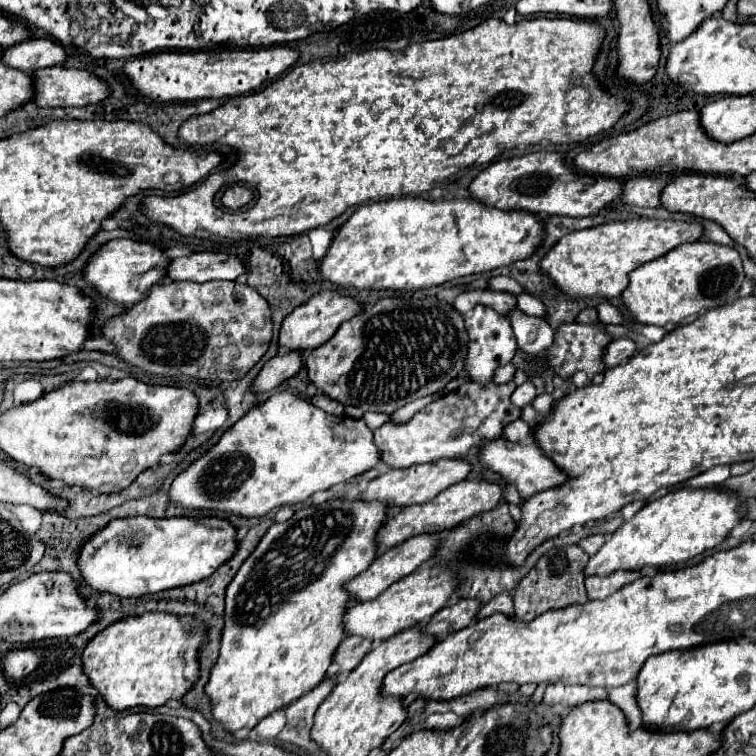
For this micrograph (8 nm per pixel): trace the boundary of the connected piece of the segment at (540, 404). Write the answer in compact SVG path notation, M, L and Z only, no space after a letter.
M537 395L531 405L535 407L537 413L541 413L541 417L547 417L551 411L551 405L553 405L553 397L551 395Z

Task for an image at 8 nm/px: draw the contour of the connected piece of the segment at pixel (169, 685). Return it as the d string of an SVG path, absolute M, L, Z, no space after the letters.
M159 611L123 617L87 641L81 655L83 673L89 677L91 685L99 691L99 697L115 711L125 711L137 705L159 707L169 699L181 699L197 681L199 677L197 651L199 645L205 641L205 629L207 629L205 623L201 623L195 617L177 617Z

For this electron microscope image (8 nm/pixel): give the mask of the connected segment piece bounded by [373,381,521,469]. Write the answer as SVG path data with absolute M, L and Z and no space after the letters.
M463 383L455 391L439 397L421 409L409 423L393 425L385 423L375 429L375 445L381 453L381 461L391 469L403 469L419 463L431 463L437 459L453 459L467 455L471 447L483 439L497 439L507 423L519 419L521 409L515 407L509 397L515 391L515 383L479 387L475 383Z

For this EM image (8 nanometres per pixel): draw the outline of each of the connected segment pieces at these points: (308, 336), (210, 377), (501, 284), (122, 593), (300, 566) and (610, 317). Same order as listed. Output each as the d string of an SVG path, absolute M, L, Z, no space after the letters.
M321 291L313 295L305 305L299 305L297 309L293 309L289 317L285 317L285 323L281 325L281 331L279 331L279 347L289 351L309 351L309 349L313 351L325 341L329 341L337 331L337 327L345 319L351 319L355 313L359 313L359 303L355 303L351 297L339 295L335 291Z
M169 281L153 285L139 303L107 319L101 327L101 335L115 347L115 357L151 375L185 375L195 381L223 383L243 377L267 351L271 341L271 311L255 289L239 281Z
M497 276L491 277L488 282L487 289L493 291L505 291L515 295L519 295L519 293L527 292L527 290L523 289L521 285L508 276Z
M123 517L109 521L109 525L99 529L93 537L85 541L85 545L81 545L81 549L77 551L77 569L83 577L83 583L97 593L113 593L117 597L141 597L145 593L167 591L209 577L235 553L235 547L237 543L233 525L219 517Z
M335 499L317 507L305 507L289 521L271 525L253 553L243 561L225 589L225 625L221 631L219 657L205 685L211 713L227 733L253 729L263 717L287 707L325 679L333 653L343 639L341 615L349 601L343 585L365 571L377 557L373 537L385 513L387 507L377 501Z
M603 301L603 303L597 307L597 313L599 313L599 319L601 319L603 323L615 323L615 325L623 323L623 325L625 325L625 321L623 321L619 309L613 307L613 305L607 303L607 301Z

